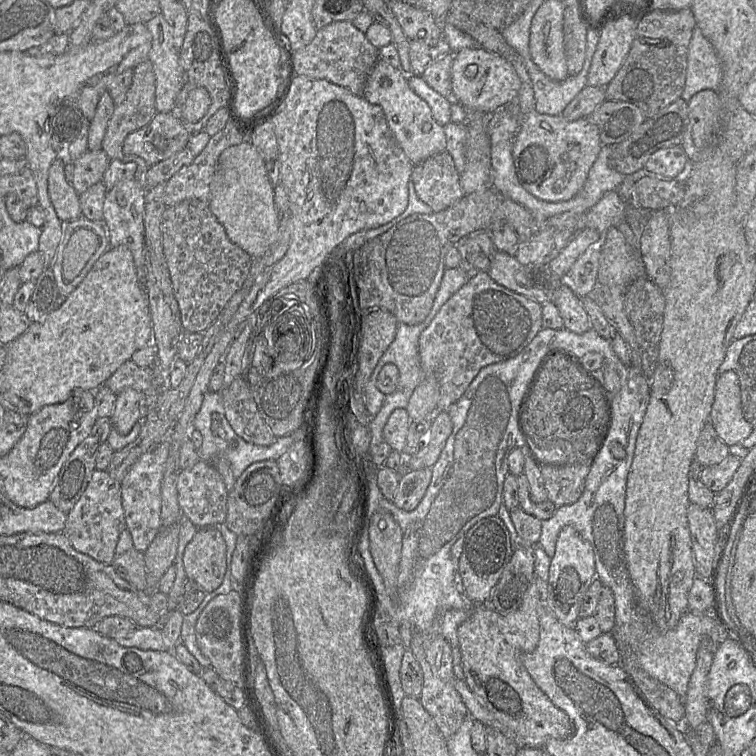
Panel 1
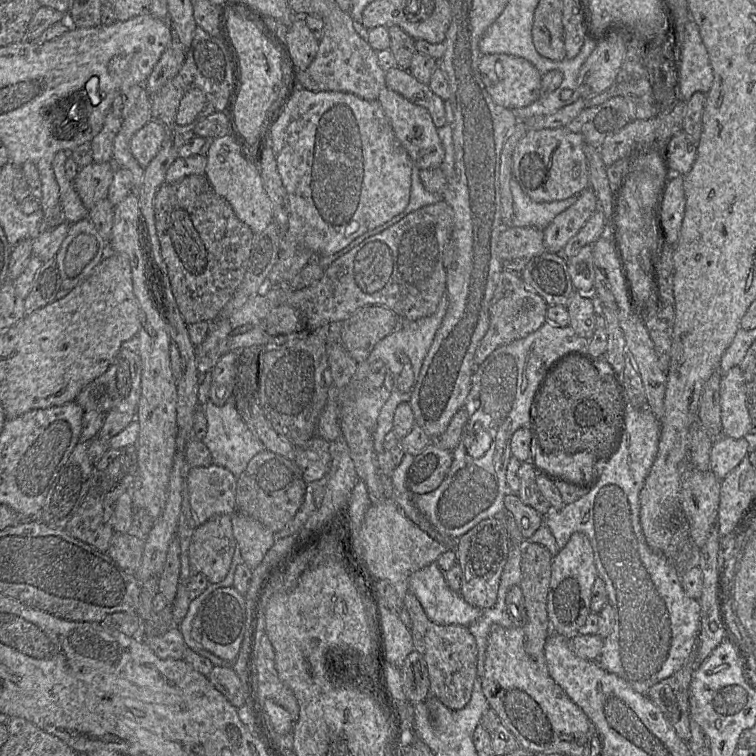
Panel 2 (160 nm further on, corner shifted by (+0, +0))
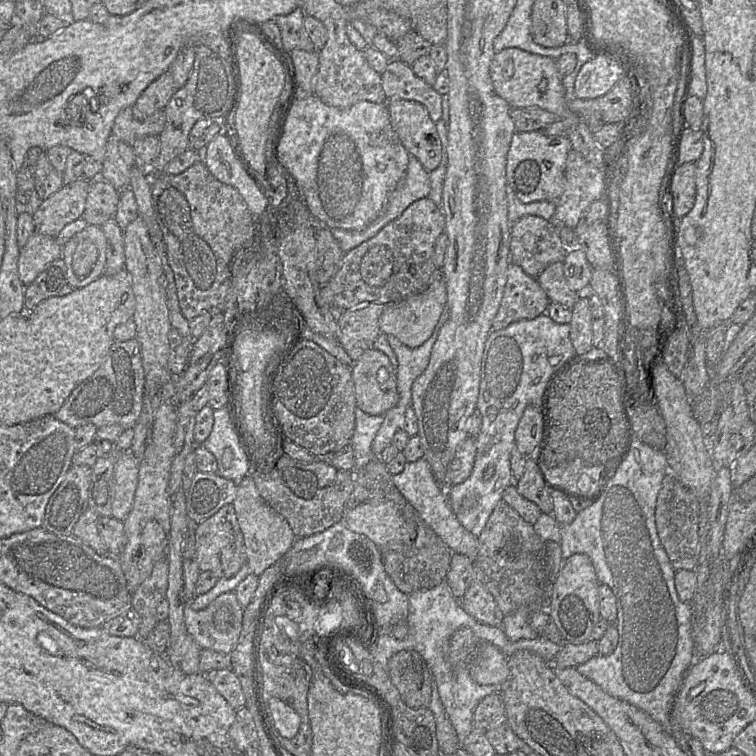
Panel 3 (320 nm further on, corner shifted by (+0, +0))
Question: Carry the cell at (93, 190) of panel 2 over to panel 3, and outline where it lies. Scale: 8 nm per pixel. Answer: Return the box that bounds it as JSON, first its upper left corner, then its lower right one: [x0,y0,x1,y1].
[82,177,119,227]

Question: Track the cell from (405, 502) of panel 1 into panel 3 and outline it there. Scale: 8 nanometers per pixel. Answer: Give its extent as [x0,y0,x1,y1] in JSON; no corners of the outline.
[440,438,476,487]

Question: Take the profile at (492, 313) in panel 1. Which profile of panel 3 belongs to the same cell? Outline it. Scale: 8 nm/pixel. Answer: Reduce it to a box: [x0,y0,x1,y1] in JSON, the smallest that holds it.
[491,262,550,331]

